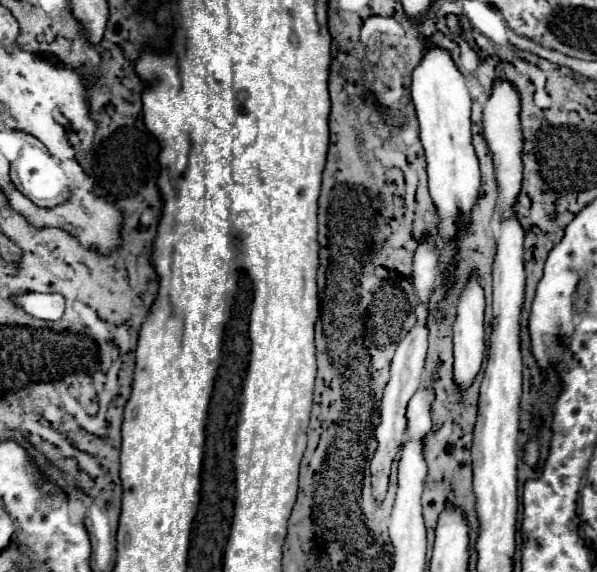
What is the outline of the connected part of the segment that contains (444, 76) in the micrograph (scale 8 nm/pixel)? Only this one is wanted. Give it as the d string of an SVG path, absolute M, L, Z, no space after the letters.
M430 49L424 55L422 63L414 69L412 101L420 121L420 141L426 151L430 195L438 217L450 229L450 237L446 239L452 239L460 227L456 219L462 219L464 213L476 207L482 179L478 157L472 145L472 121L470 121L472 99L464 75L458 71L458 67L444 49Z

